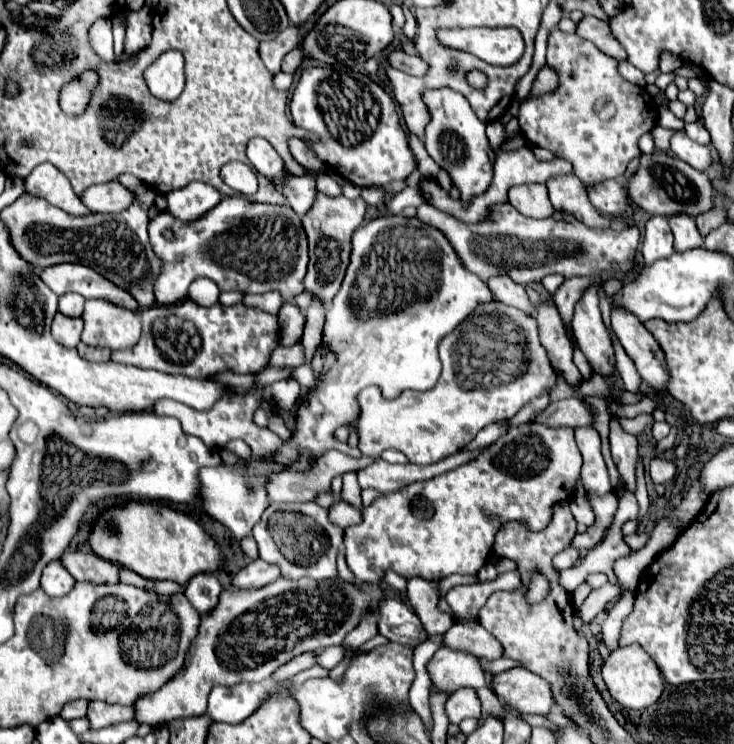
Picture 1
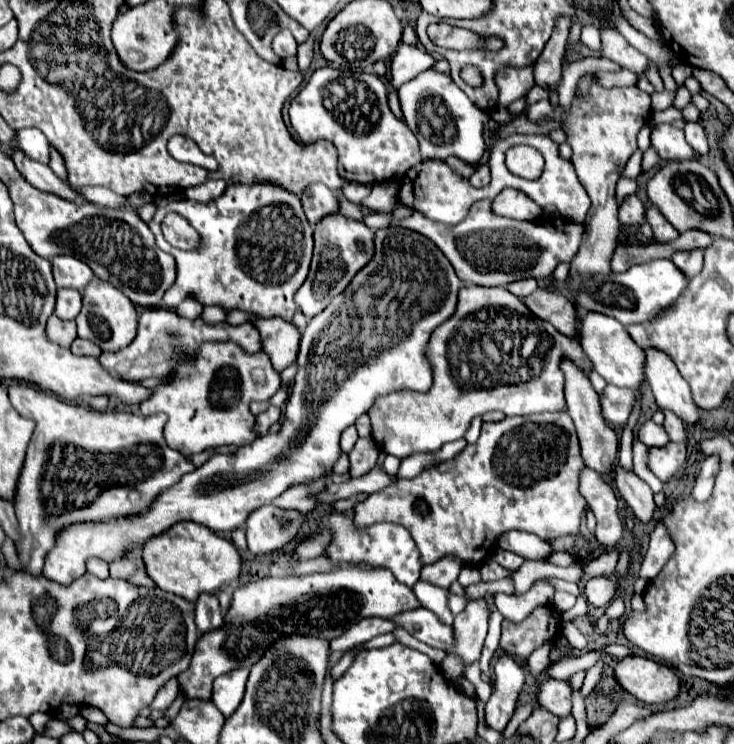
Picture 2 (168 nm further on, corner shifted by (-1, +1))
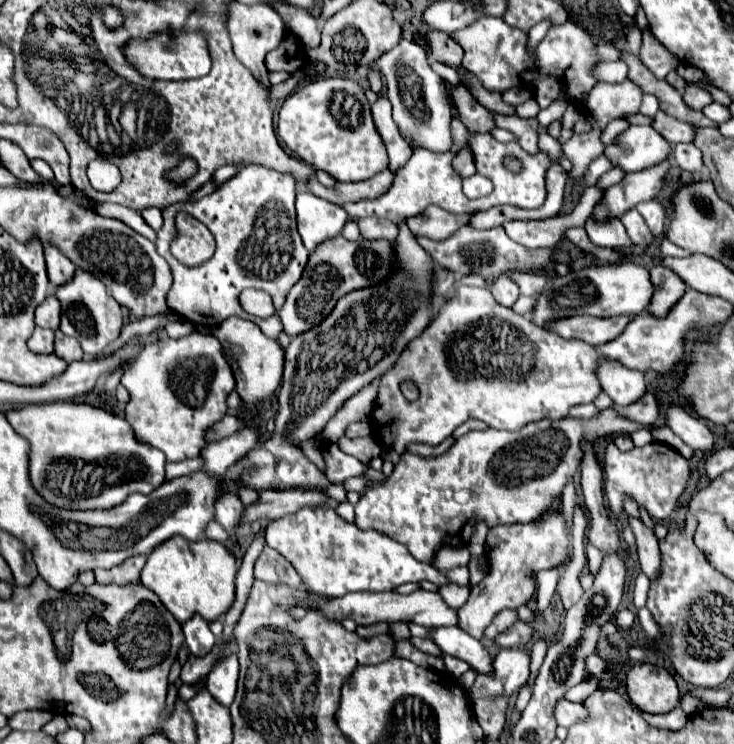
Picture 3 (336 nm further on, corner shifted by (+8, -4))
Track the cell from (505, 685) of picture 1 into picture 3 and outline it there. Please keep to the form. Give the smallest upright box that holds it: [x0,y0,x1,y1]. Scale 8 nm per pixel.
[554,698,586,728]

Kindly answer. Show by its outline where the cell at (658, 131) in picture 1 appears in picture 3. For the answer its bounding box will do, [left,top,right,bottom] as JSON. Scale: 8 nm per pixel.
[596,170,626,188]

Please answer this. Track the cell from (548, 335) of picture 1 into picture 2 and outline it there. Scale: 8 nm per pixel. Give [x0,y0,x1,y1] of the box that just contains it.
[563,361,617,477]

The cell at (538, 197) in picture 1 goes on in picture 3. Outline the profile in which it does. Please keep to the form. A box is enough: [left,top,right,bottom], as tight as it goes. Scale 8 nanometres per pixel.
[408,206,476,240]

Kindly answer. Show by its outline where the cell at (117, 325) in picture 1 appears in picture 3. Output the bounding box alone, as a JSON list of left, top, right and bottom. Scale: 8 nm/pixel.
[54,270,122,358]

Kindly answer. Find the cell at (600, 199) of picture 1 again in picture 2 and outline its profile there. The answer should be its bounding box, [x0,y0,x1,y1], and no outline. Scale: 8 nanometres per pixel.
[619,195,645,227]

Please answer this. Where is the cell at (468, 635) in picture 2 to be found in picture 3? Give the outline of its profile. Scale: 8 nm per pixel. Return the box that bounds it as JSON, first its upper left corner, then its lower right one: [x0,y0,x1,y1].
[458,504,568,640]

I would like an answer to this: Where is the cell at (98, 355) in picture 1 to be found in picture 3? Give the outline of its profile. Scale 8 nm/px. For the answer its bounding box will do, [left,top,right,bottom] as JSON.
[54,330,84,362]

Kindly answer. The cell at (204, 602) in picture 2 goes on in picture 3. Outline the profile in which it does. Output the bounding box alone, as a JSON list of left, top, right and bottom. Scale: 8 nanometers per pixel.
[182,614,216,656]

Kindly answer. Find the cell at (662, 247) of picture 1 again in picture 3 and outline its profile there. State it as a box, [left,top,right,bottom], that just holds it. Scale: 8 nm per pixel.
[636,200,664,238]

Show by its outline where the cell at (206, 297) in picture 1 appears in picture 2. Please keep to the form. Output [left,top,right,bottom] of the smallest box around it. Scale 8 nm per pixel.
[175,297,203,319]

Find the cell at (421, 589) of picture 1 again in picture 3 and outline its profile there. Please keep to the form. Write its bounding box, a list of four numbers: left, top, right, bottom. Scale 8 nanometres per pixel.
[434,546,470,572]

